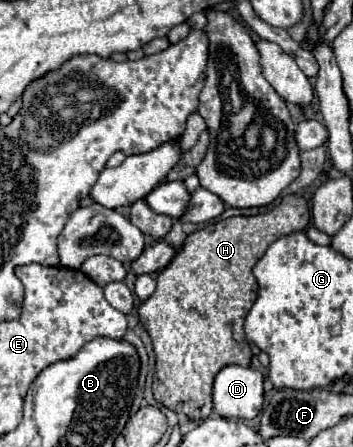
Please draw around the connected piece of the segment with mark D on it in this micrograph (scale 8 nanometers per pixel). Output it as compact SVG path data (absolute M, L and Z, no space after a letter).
M225 366L215 376L213 408L223 418L251 420L265 402L263 374L251 366Z

